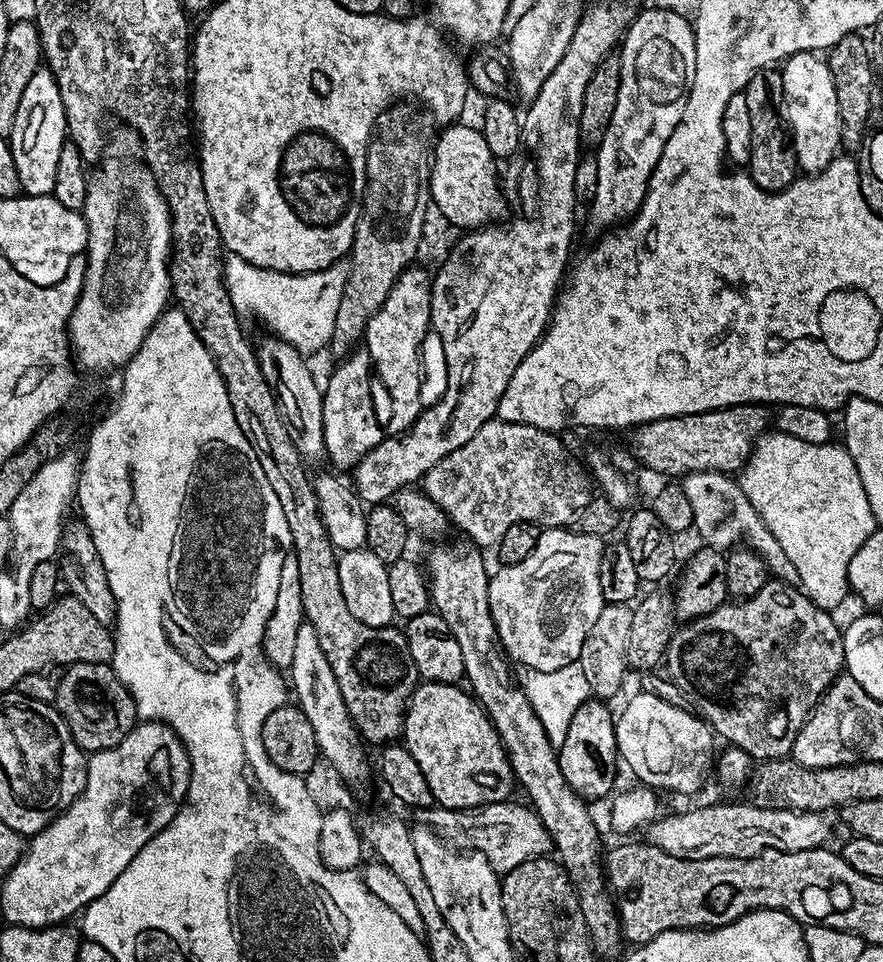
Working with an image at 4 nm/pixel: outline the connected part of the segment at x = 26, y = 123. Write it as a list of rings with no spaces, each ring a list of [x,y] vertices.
[[[41,66],[30,78],[30,86],[18,102],[18,114],[14,118],[10,143],[14,166],[18,170],[20,186],[25,196],[50,196],[54,192],[58,154],[66,142],[68,123],[62,106],[62,94],[58,94],[56,73]]]

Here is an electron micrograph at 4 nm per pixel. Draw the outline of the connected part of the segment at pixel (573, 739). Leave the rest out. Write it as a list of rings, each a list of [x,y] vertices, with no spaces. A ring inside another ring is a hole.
[[[589,698],[574,712],[570,719],[565,741],[558,747],[562,778],[586,802],[600,800],[616,784],[616,721],[607,703],[599,698]]]

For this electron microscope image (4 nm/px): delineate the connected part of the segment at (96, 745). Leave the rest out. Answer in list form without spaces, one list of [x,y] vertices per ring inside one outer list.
[[[82,662],[69,664],[59,677],[60,685],[54,707],[68,724],[72,733],[72,743],[85,753],[101,752],[110,746],[118,746],[122,738],[138,723],[134,698],[126,690],[126,686],[116,677],[111,663],[95,664]]]

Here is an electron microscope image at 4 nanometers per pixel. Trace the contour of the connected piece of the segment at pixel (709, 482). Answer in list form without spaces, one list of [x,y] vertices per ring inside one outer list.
[[[690,472],[683,477],[682,487],[686,494],[686,502],[690,502],[693,511],[692,528],[701,536],[703,543],[710,548],[731,550],[743,545],[764,559],[769,573],[777,581],[795,585],[797,583],[794,562],[786,558],[786,550],[782,550],[778,538],[770,534],[766,522],[754,510],[750,498],[740,489],[739,483],[731,475],[722,472]]]

